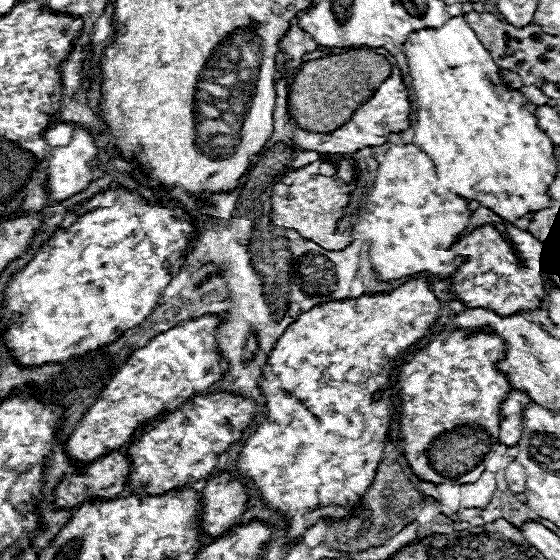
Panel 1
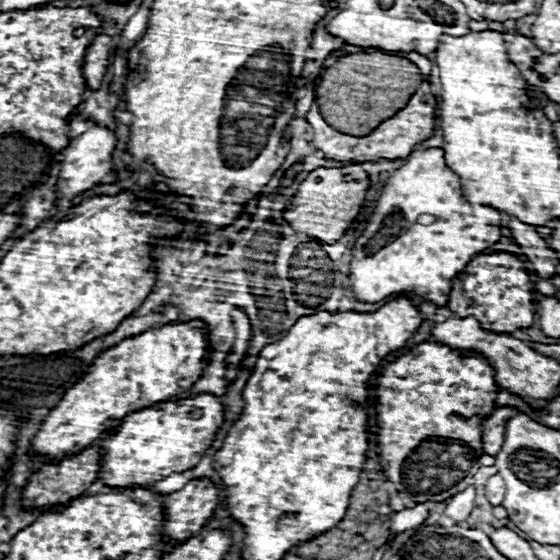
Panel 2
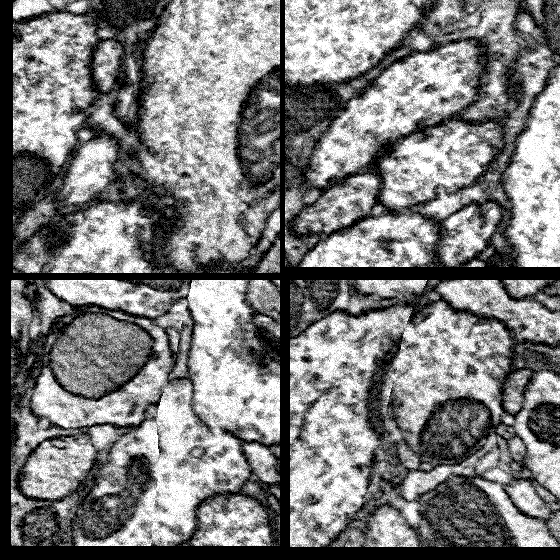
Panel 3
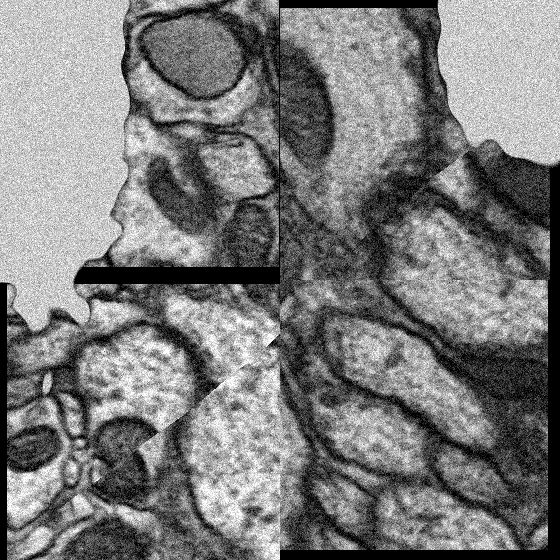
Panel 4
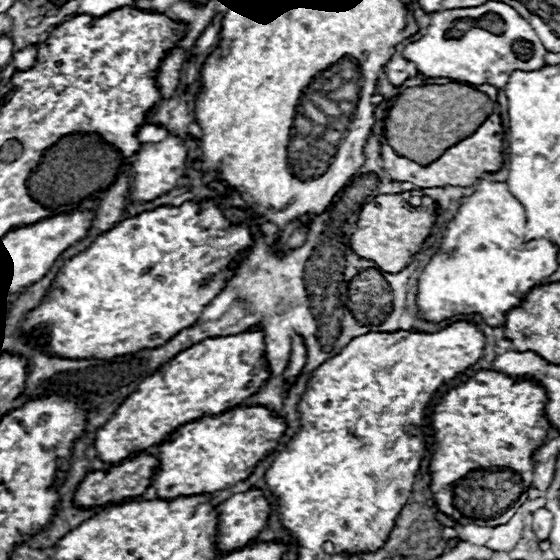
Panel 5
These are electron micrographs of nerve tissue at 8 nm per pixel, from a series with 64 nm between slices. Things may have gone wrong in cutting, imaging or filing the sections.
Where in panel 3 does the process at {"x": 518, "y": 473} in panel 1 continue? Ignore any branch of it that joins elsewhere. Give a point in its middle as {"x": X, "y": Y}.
{"x": 517, "y": 448}

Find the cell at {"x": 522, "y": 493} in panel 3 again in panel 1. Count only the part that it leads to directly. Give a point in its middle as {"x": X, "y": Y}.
{"x": 545, "y": 541}

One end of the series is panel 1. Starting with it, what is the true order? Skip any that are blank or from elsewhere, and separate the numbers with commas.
1, 5, 2, 4, 3

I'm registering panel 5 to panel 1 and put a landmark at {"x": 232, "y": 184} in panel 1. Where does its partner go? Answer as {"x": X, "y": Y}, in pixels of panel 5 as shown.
{"x": 321, "y": 203}

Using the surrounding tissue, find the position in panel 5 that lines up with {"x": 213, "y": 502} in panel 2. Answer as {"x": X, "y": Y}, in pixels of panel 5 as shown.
{"x": 258, "y": 520}

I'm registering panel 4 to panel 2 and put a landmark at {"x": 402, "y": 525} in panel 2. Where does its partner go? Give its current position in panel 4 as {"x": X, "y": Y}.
{"x": 140, "y": 523}

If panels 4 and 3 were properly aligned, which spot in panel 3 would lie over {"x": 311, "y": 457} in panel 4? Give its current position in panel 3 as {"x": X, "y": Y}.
{"x": 506, "y": 181}

